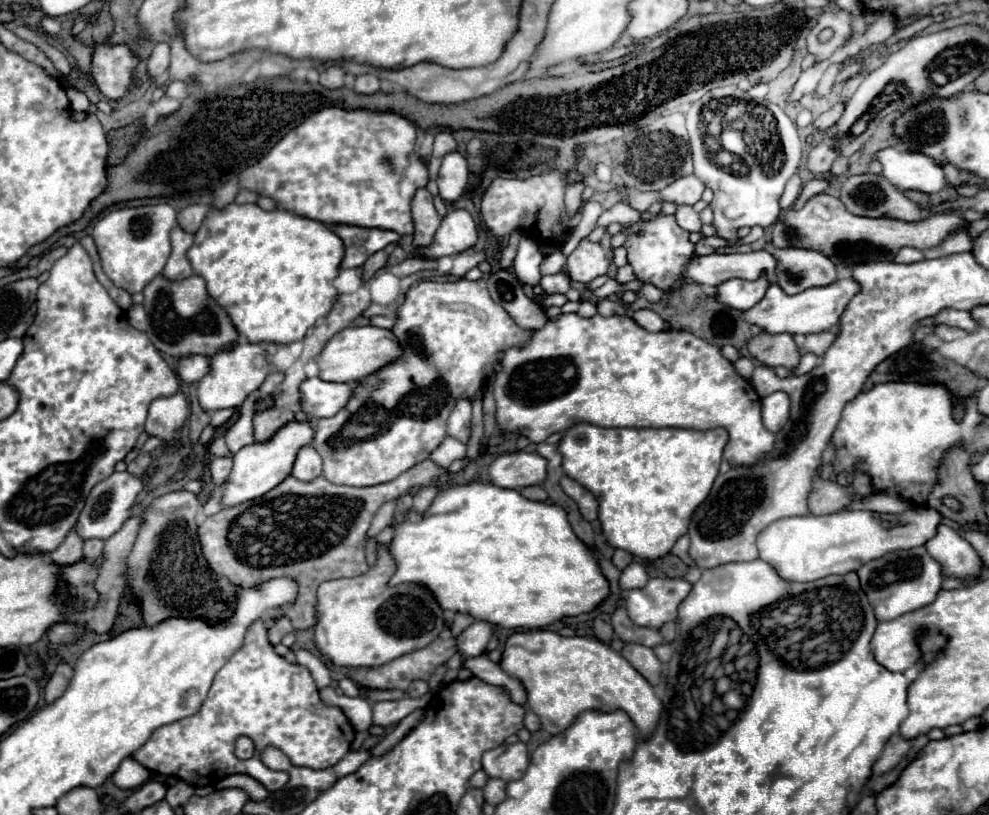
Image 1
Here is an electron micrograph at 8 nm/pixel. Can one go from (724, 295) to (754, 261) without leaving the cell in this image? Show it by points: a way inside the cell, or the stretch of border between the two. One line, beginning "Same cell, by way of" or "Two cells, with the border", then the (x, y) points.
Two cells, with the border (717, 287), (719, 284), (733, 278), (748, 281), (755, 281), (763, 276), (771, 278)

